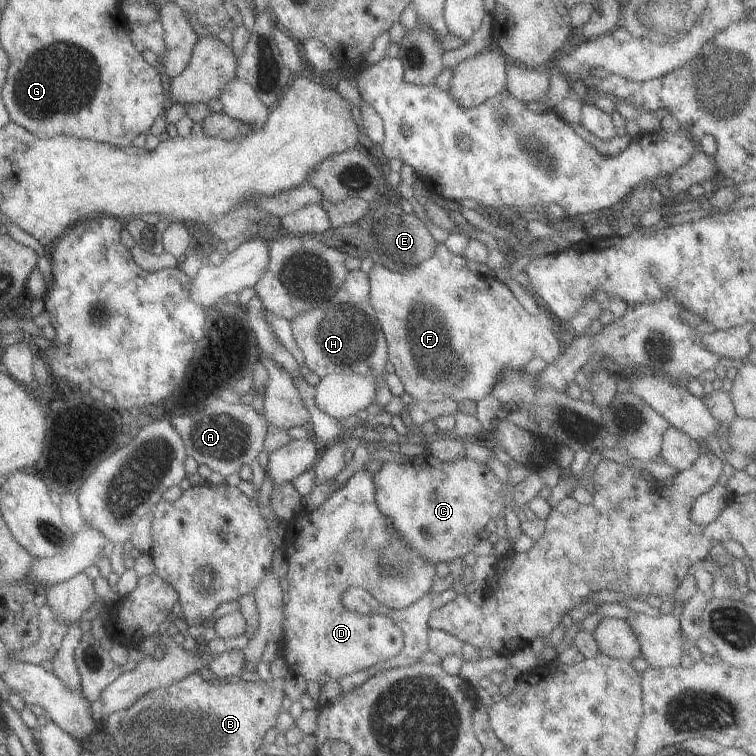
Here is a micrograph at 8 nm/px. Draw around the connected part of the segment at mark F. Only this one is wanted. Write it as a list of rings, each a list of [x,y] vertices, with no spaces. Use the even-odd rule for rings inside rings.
[[[436,243],[434,254],[430,258],[426,258],[424,262],[416,264],[414,268],[397,273],[380,264],[380,261],[376,261],[376,264],[367,275],[370,287],[369,298],[376,313],[377,321],[380,323],[380,328],[386,338],[388,360],[395,366],[395,374],[398,375],[404,385],[405,392],[408,392],[414,401],[440,402],[445,398],[451,398],[458,403],[464,400],[478,402],[478,400],[492,394],[492,388],[496,386],[496,382],[500,382],[500,374],[504,374],[504,370],[524,370],[526,364],[536,357],[542,358],[547,364],[552,364],[564,350],[563,338],[556,336],[560,323],[546,309],[541,309],[538,314],[530,314],[518,302],[518,299],[506,284],[502,284],[492,275],[484,277],[475,275],[471,270],[468,270],[467,260],[463,256],[450,252],[444,243]]]

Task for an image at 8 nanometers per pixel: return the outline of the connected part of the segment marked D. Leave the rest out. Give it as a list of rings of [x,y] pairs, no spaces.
[[[365,467],[358,469],[346,484],[334,490],[320,506],[292,520],[292,528],[298,530],[288,548],[290,554],[285,555],[288,562],[285,578],[289,582],[283,620],[287,668],[301,674],[306,682],[323,685],[326,681],[339,681],[347,674],[392,659],[404,648],[404,635],[394,620],[387,615],[363,615],[350,611],[342,606],[342,594],[350,587],[360,587],[390,609],[406,608],[428,593],[437,577],[436,565],[420,558],[416,550],[410,548],[388,524],[376,504],[373,473]]]

